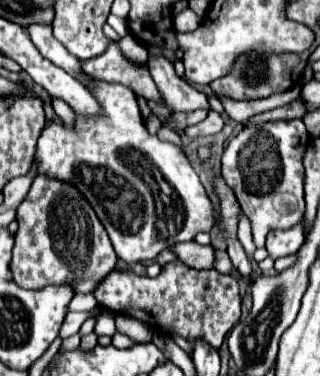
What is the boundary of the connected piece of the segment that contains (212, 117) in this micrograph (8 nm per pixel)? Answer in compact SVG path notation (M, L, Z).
M210 109L208 117L206 117L204 121L200 121L198 125L190 125L190 127L186 127L184 131L186 131L186 135L190 135L190 137L200 137L200 135L214 135L214 133L218 133L218 131L222 129L222 125L224 125L222 117L220 117L216 111L212 111L212 109Z

